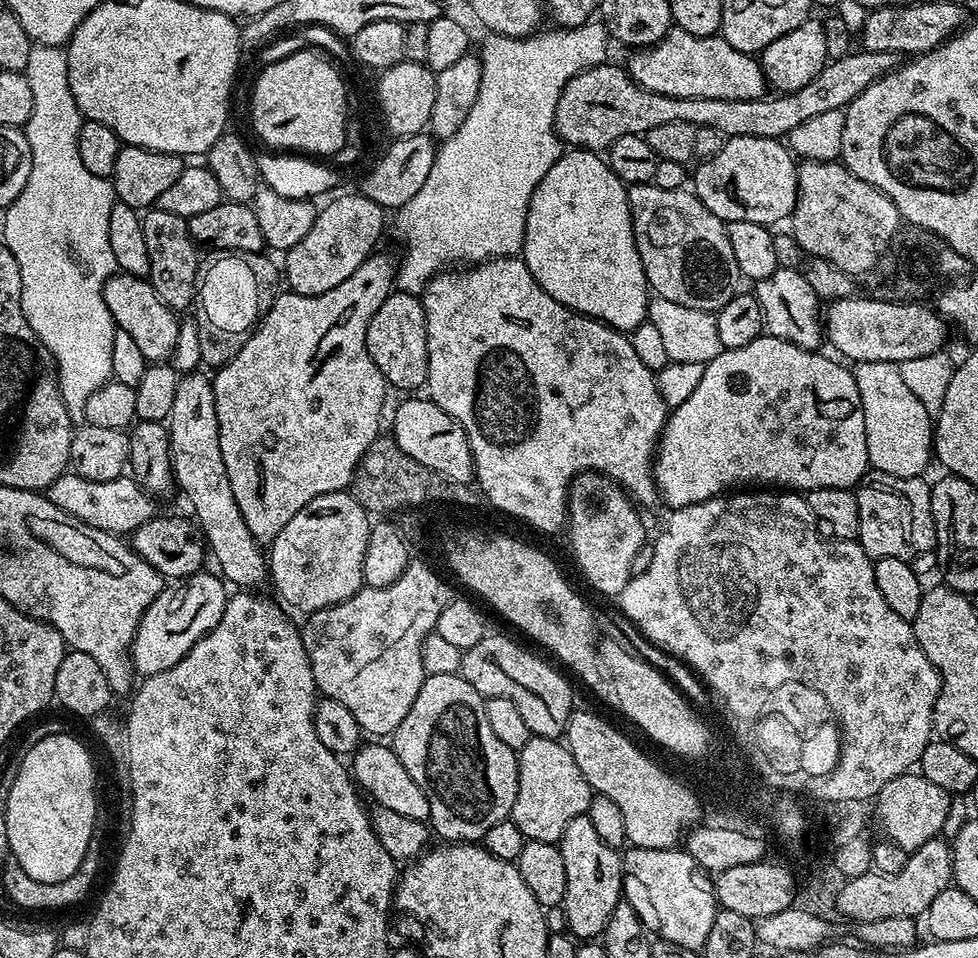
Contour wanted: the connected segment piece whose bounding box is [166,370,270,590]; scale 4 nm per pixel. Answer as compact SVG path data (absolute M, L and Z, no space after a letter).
M195 370L180 376L178 391L174 394L174 406L166 421L168 444L172 447L170 459L174 484L177 489L180 487L184 491L184 496L192 507L191 515L198 521L199 531L210 549L211 559L212 556L216 559L215 567L219 575L229 585L236 584L232 586L237 589L252 590L257 587L255 584L269 579L270 569L265 549L254 538L254 534L250 534L246 526L246 518L242 518L242 510L238 510L238 502L234 502L234 490L230 490L230 474L226 474L226 462L222 462L222 446L218 442L218 410L214 406L212 380L204 377L201 372Z

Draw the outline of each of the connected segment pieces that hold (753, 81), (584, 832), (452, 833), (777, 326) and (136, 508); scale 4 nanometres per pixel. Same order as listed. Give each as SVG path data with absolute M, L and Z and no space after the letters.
M673 26L657 44L635 49L631 55L626 63L628 75L646 90L663 96L756 100L766 92L759 59L742 50L734 50L734 46L719 34L695 36Z
M586 814L574 818L574 822L566 826L558 847L562 862L566 865L566 894L562 907L566 914L568 932L577 941L588 942L603 933L610 914L614 914L614 906L622 902L624 862L617 849L606 846L606 842L598 838Z
M459 674L425 675L422 686L418 690L418 698L414 698L414 706L410 706L410 714L402 718L390 737L390 746L396 752L398 762L406 766L410 778L422 786L426 798L430 802L430 828L444 842L480 842L486 830L494 826L494 822L502 822L512 815L512 807L518 794L517 753L510 750L494 734L489 720L486 718L485 697L470 686Z
M781 266L770 274L770 278L755 281L754 295L758 306L762 306L764 332L774 338L782 338L799 348L813 350L822 344L822 301L810 290L810 282L795 267Z
M69 470L46 489L46 495L57 513L72 516L86 526L113 532L121 538L138 530L142 522L151 520L158 512L155 502L152 501L155 499L128 474L114 478L110 482L90 482L90 478L82 478L77 472Z

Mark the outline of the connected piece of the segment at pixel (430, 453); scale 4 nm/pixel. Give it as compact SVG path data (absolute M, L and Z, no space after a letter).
M431 398L424 400L404 400L396 408L396 417L392 420L390 435L396 445L414 462L434 470L440 476L452 480L455 484L471 485L474 480L474 465L470 442L464 433L464 427L446 410L442 410Z

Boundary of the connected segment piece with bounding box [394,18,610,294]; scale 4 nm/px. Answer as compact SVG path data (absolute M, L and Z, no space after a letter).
M599 18L590 19L582 26L574 26L571 30L544 31L537 31L531 36L497 36L492 34L487 37L489 40L485 42L484 49L479 49L482 82L478 90L478 98L474 98L474 107L470 110L470 114L466 114L466 122L462 122L462 126L458 126L456 133L437 147L434 166L430 166L430 174L426 178L426 183L422 185L422 190L418 190L418 194L414 194L414 198L410 198L410 202L406 202L401 208L395 209L394 212L396 232L405 240L404 257L398 260L394 281L395 287L399 291L413 294L423 293L428 286L428 281L439 272L445 271L449 266L475 266L483 264L486 260L497 260L499 256L519 257L521 255L524 247L526 214L528 213L530 198L534 194L538 182L542 182L542 178L546 178L546 170L550 170L550 166L554 166L554 162L562 155L562 141L554 131L558 98L562 94L566 82L570 82L570 78L574 78L582 70L603 64L609 59L608 44L610 45L610 37L608 27Z

